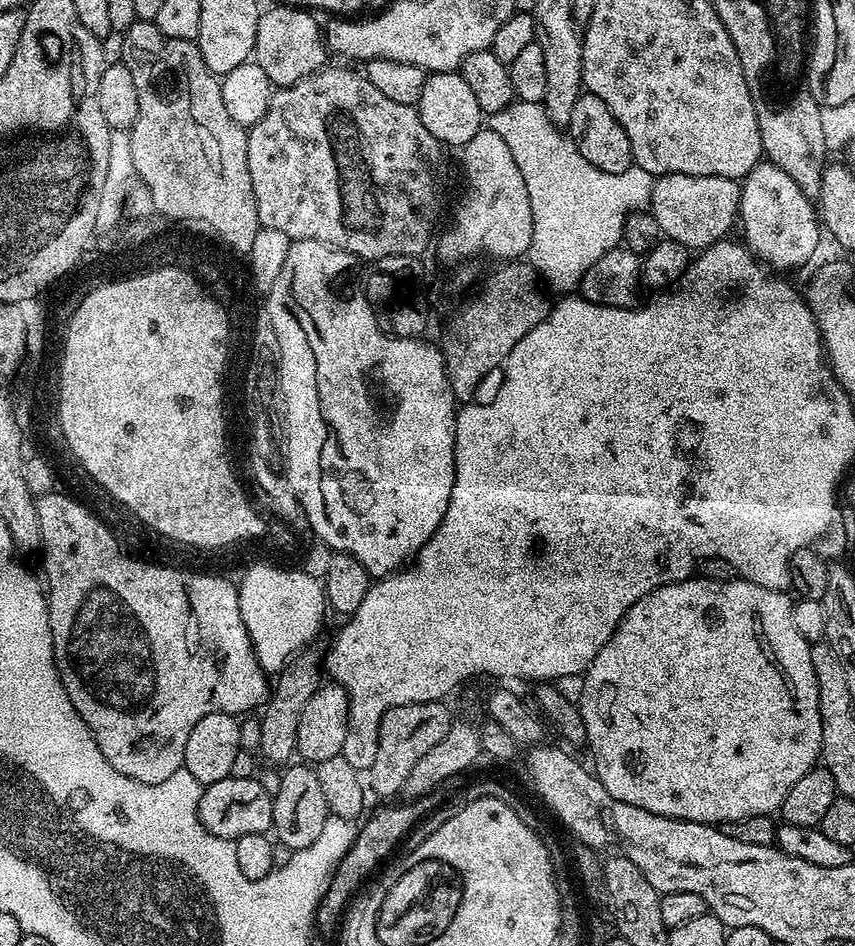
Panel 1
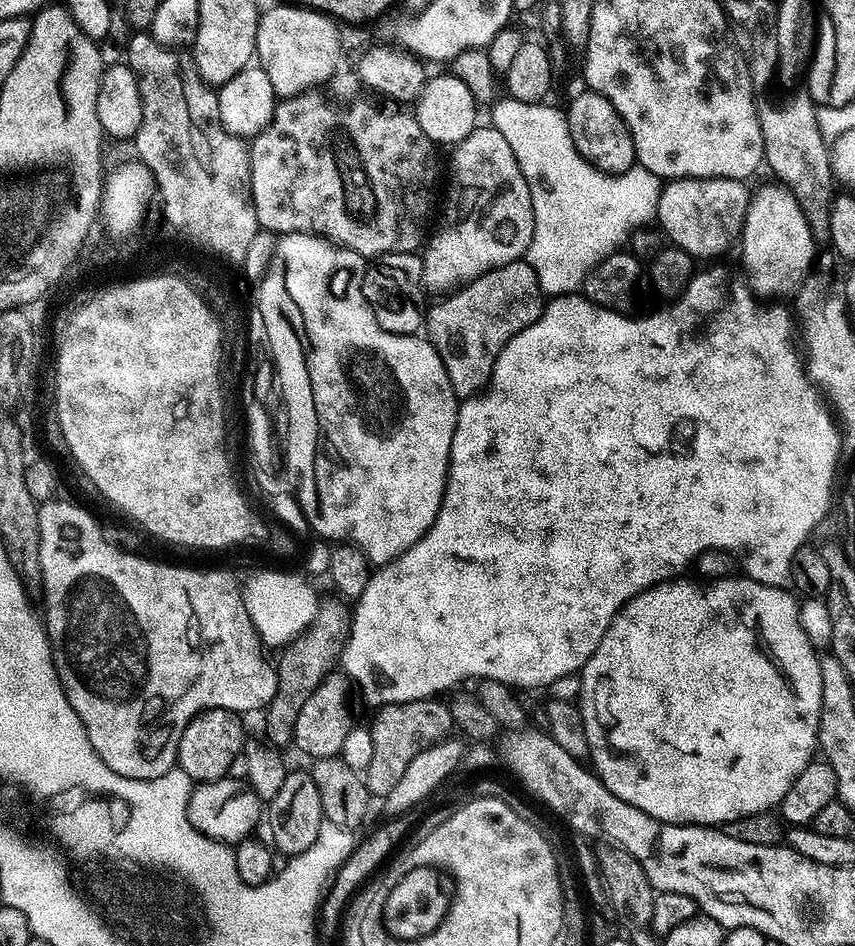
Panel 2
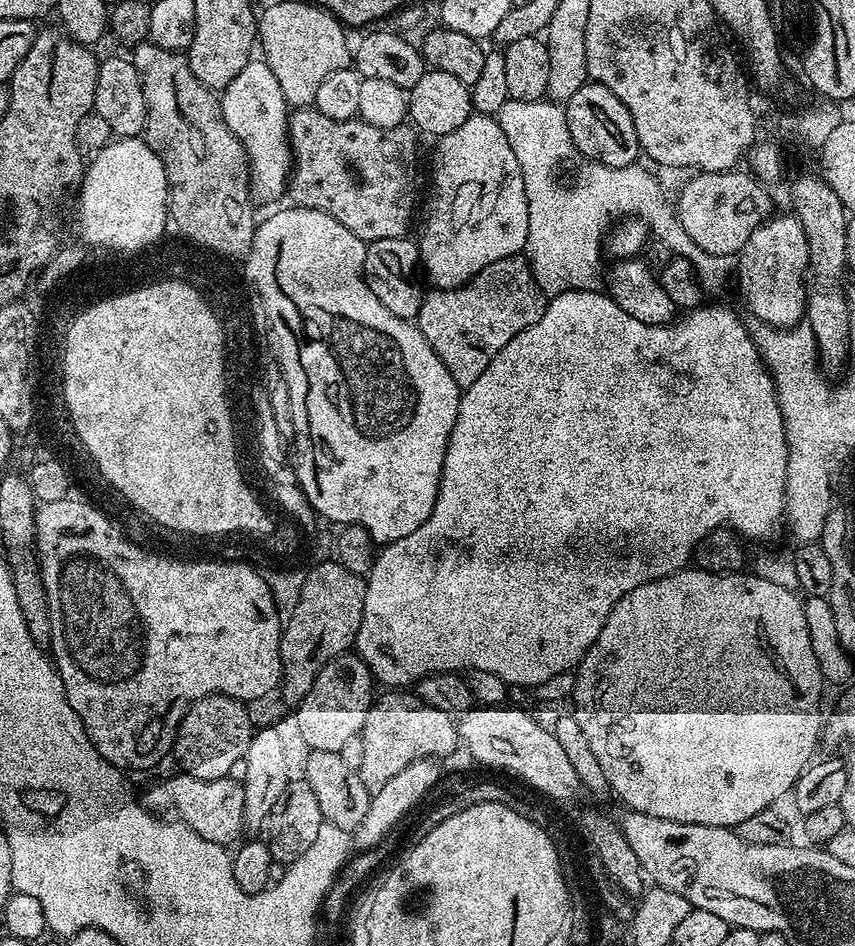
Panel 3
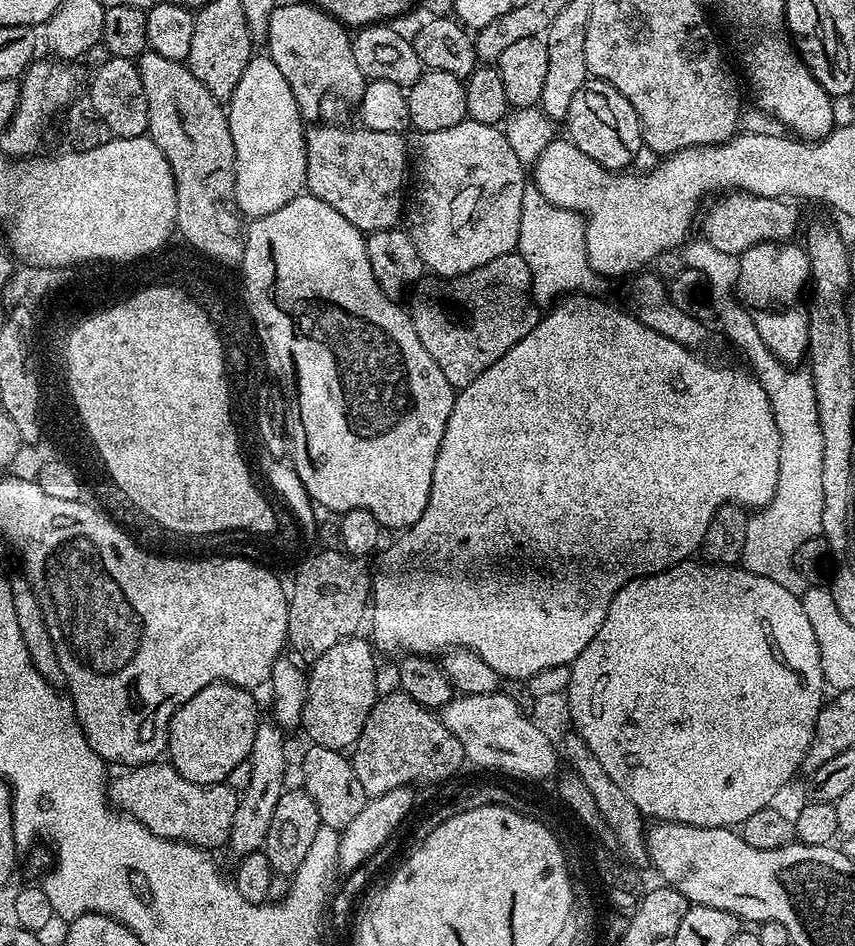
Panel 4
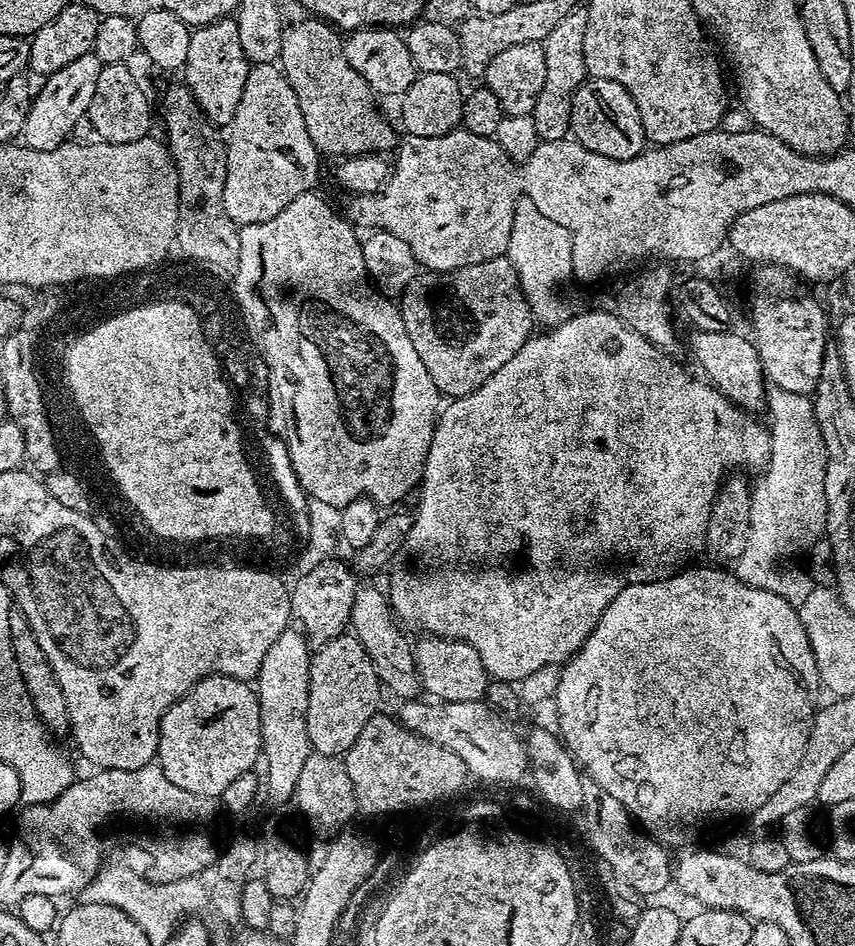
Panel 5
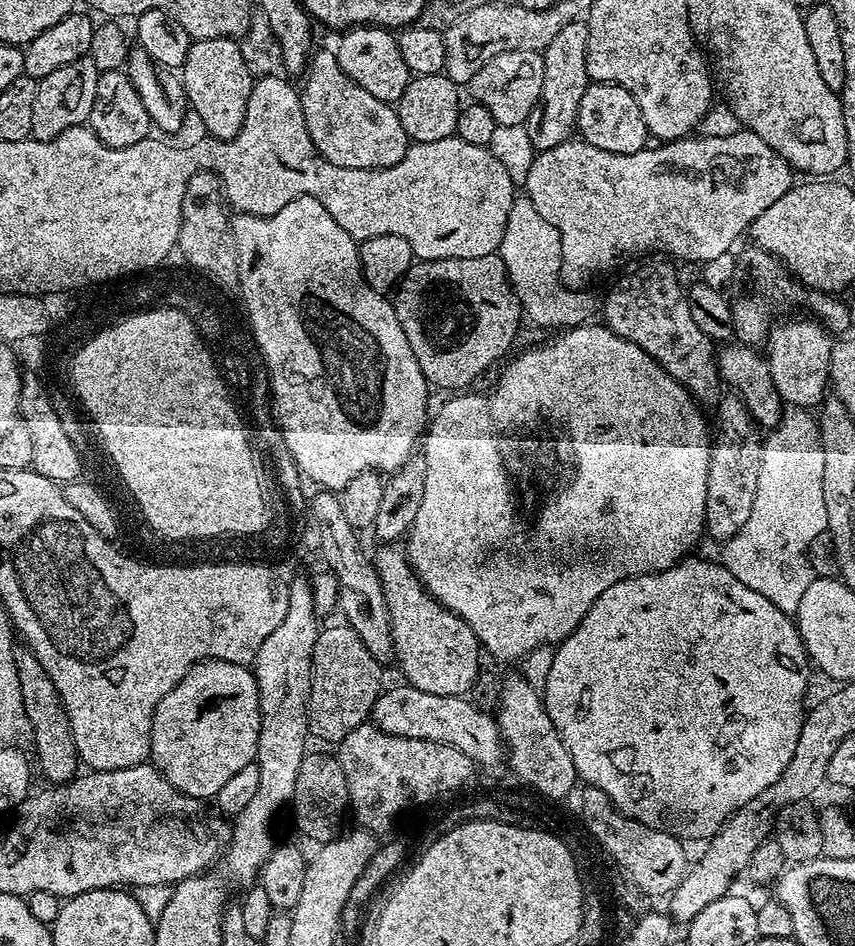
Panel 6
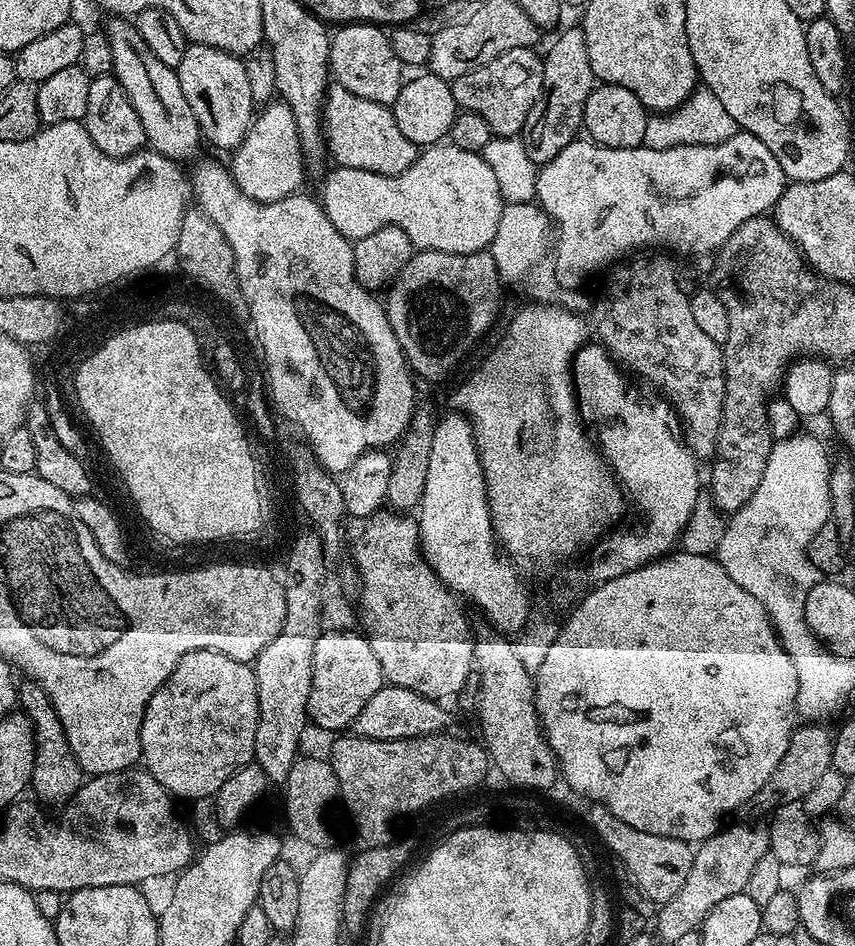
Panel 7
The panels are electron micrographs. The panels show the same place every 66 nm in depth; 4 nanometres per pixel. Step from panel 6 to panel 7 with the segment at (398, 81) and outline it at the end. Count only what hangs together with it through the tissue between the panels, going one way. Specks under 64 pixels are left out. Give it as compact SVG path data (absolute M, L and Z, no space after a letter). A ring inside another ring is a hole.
M348 22L331 33L330 54L328 66L330 76L335 83L346 86L350 94L358 98L366 98L366 102L378 102L379 104L391 105L398 98L406 79L406 68L400 63L398 55L394 54L394 48L389 40L389 33L383 27L367 22Z

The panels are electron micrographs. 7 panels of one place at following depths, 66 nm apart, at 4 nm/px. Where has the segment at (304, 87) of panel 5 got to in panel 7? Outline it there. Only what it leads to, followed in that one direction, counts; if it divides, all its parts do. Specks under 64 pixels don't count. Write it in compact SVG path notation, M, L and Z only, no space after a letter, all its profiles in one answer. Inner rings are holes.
M332 82L327 85L322 100L322 131L327 155L336 159L341 168L370 170L374 174L402 174L406 166L416 161L418 145L410 142L394 122L391 107L378 102L366 102L346 90L346 86Z

